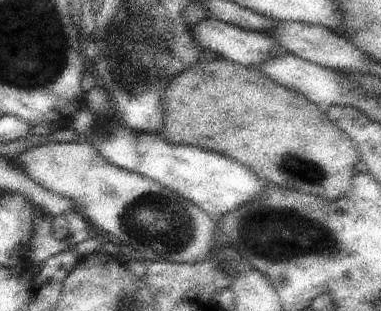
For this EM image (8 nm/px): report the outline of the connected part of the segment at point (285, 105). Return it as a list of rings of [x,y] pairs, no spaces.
[[[213,53],[208,55],[194,67],[185,69],[177,78],[170,81],[169,87],[166,88],[165,96],[165,125],[162,135],[165,136],[168,143],[184,144],[185,146],[196,146],[206,151],[216,152],[228,157],[233,157],[237,161],[241,161],[243,165],[247,165],[251,171],[255,171],[257,175],[267,181],[273,181],[275,185],[287,187],[287,189],[298,190],[316,197],[321,197],[330,201],[338,201],[345,198],[352,191],[354,178],[356,177],[355,165],[361,160],[358,146],[341,130],[335,123],[329,120],[326,115],[325,108],[317,106],[305,97],[305,95],[297,94],[293,89],[282,87],[280,84],[274,83],[261,68],[254,66],[243,66],[236,62],[217,57]]]

